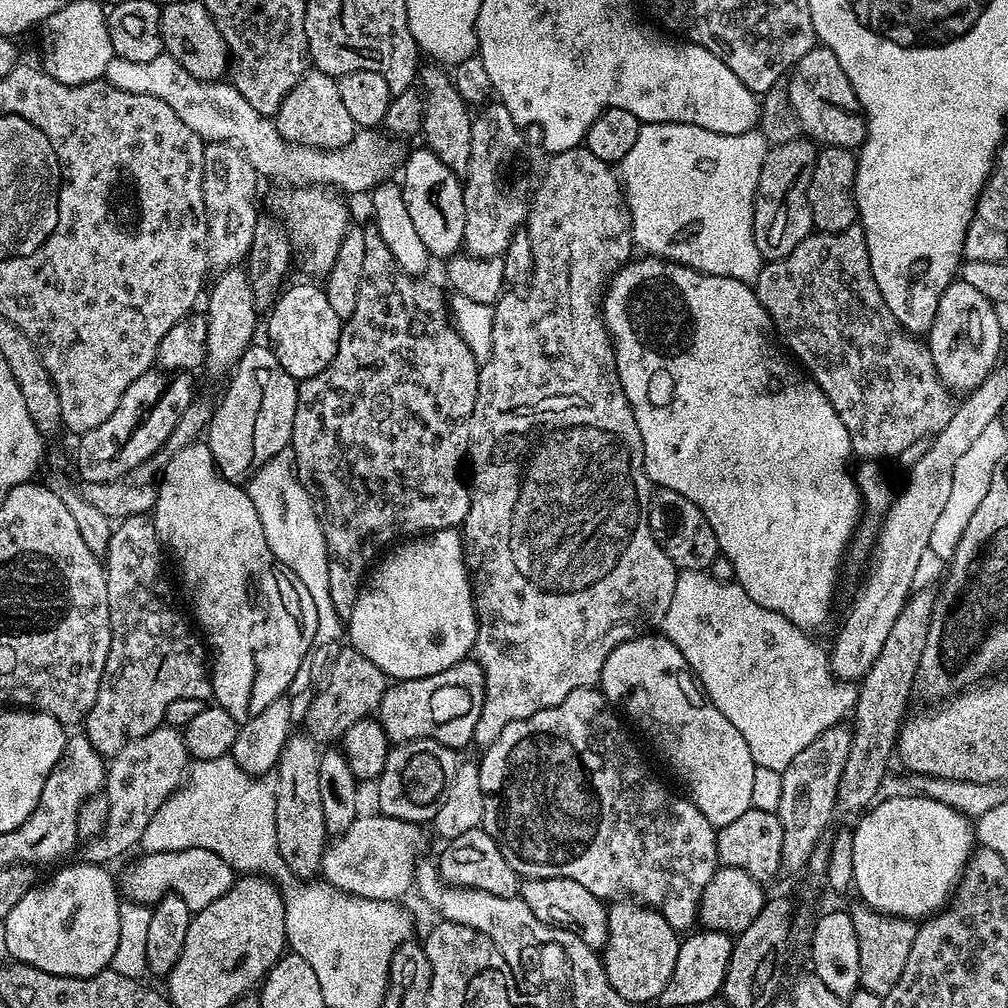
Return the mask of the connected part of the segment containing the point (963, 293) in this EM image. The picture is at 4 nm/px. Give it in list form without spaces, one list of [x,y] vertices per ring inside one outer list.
[[[953,282],[938,302],[938,314],[926,333],[926,343],[934,358],[945,388],[956,394],[967,394],[984,381],[997,367],[1002,331],[995,317],[991,300],[987,300],[974,286]]]

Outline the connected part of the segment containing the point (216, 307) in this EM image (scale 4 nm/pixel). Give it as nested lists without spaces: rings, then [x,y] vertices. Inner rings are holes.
[[[233,266],[227,272],[221,272],[215,277],[216,285],[207,293],[208,337],[206,338],[207,371],[224,372],[235,369],[236,363],[244,357],[253,343],[252,335],[256,332],[256,307],[254,294],[251,292],[251,282],[243,267]]]

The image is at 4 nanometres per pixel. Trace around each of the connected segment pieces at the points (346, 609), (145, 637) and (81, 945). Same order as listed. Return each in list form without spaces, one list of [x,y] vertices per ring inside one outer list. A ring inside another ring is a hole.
[[[375,226],[364,228],[364,241],[366,242],[366,258],[362,262],[362,286],[358,290],[358,303],[354,305],[354,314],[350,314],[350,318],[343,321],[338,350],[328,367],[321,370],[317,376],[299,381],[296,389],[296,413],[290,445],[299,475],[304,478],[309,476],[316,483],[315,491],[322,505],[322,523],[328,547],[330,598],[334,601],[334,610],[338,610],[342,618],[346,618],[354,610],[354,602],[360,593],[362,581],[381,549],[401,538],[427,534],[436,531],[437,528],[459,529],[463,525],[466,514],[470,510],[472,497],[469,485],[465,481],[464,484],[460,481],[460,463],[463,460],[465,463],[468,456],[468,435],[474,414],[474,402],[478,398],[478,378],[480,377],[480,364],[476,356],[450,323],[446,296],[444,300],[443,294],[430,281],[424,280],[425,278],[410,276],[403,272],[397,266],[394,254],[390,254],[386,242],[382,242],[382,234],[378,234]]]
[[[147,515],[127,516],[113,527],[108,554],[102,562],[106,578],[106,598],[110,606],[110,654],[106,658],[102,682],[98,686],[98,698],[82,721],[83,735],[88,737],[94,750],[98,750],[105,758],[117,756],[122,746],[161,727],[165,723],[170,702],[182,698],[207,701],[212,696],[212,677],[206,663],[205,641],[197,635],[191,623],[188,625],[184,621],[184,616],[176,605],[172,584],[164,573],[164,556],[166,560],[166,549],[160,543],[155,519]]]
[[[75,863],[69,868],[57,867],[53,871],[57,872],[45,884],[44,881],[37,883],[2,922],[2,927],[6,930],[6,950],[13,961],[59,976],[93,976],[109,967],[118,943],[119,906],[122,896],[118,891],[117,881],[114,876],[112,880],[107,867]]]

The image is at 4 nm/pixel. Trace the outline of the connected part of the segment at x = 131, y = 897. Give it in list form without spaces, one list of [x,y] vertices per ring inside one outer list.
[[[191,848],[181,852],[149,852],[141,855],[141,860],[136,860],[124,872],[124,877],[119,877],[118,884],[123,895],[129,901],[151,906],[162,897],[175,894],[186,902],[186,906],[194,914],[201,912],[210,902],[222,898],[230,890],[234,879],[234,869],[218,854],[201,848]]]

